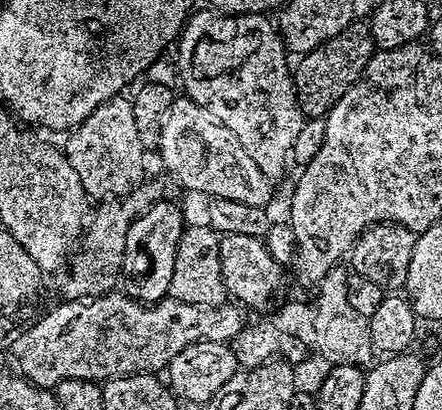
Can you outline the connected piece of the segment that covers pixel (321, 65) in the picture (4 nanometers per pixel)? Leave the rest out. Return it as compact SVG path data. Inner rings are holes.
M359 21L348 25L348 29L340 29L336 37L332 37L324 45L312 49L301 56L293 68L294 92L298 98L298 108L306 119L325 119L326 115L348 93L348 89L357 79L362 78L366 66L374 56L376 48L374 38L370 35L370 24Z

